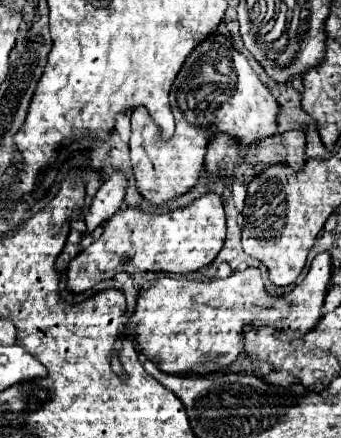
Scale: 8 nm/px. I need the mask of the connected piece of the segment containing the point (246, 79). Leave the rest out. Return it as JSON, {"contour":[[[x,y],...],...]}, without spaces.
{"contour":[[[209,35],[187,55],[171,89],[171,109],[177,129],[169,139],[161,139],[159,129],[143,105],[131,117],[129,147],[137,189],[153,205],[183,195],[197,183],[207,145],[215,133],[225,131],[251,145],[261,137],[277,133],[277,117],[281,113],[273,93],[261,83],[247,57],[233,47],[227,35]]]}

